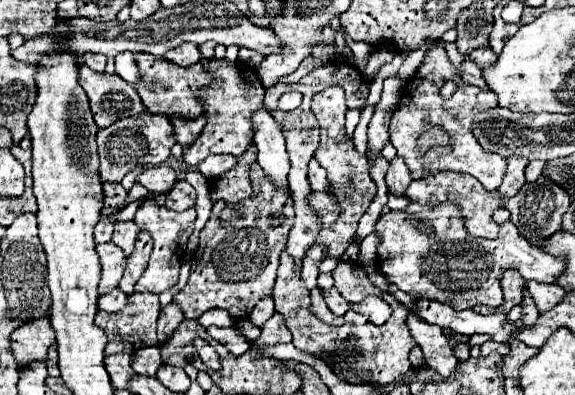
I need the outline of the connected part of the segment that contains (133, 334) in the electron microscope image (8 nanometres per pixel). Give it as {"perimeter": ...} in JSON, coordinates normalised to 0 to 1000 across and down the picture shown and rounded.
{"perimeter":[[[230,742],[223,752],[223,772],[216,787],[205,792],[184,792],[184,787],[170,787],[167,797],[167,818],[170,828],[177,828],[188,848],[188,873],[184,873],[184,899],[198,899],[198,894],[226,894],[233,899],[233,889],[257,878],[257,873],[271,873],[271,813],[275,813],[275,792],[278,792],[278,772],[275,772],[275,747],[268,742]]]}

